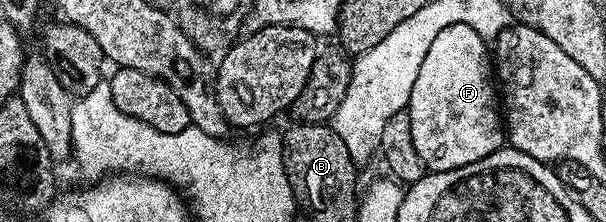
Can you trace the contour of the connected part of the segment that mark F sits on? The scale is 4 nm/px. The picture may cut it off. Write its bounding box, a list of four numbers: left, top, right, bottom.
[409,23,505,171]

